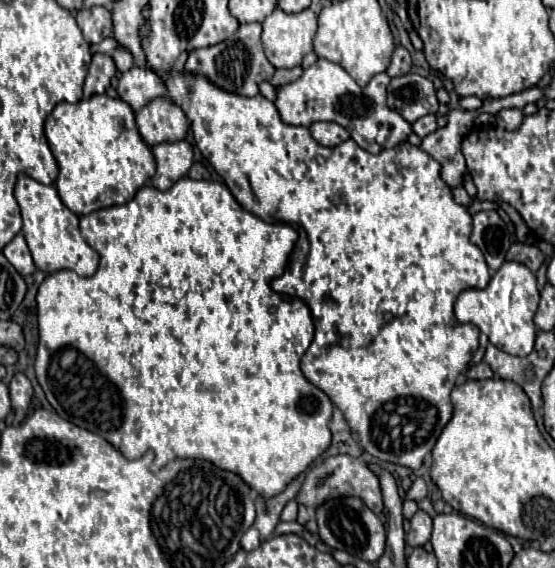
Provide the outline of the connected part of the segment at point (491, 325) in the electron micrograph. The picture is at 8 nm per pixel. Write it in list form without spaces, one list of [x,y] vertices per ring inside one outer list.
[[[505,262],[495,276],[491,278],[489,286],[485,290],[465,290],[455,302],[455,324],[475,324],[483,334],[489,336],[489,342],[501,348],[507,354],[513,356],[527,356],[533,350],[535,342],[535,324],[533,324],[533,314],[539,304],[539,290],[537,290],[537,280],[535,274],[517,262]]]

